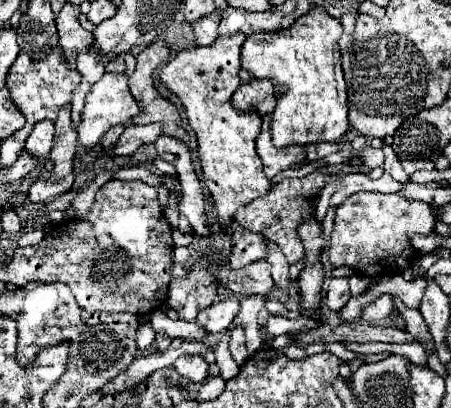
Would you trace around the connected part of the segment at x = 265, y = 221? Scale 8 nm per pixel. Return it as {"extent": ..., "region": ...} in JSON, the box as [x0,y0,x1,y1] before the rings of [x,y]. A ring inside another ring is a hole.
{"extent":[235,169,327,265],"region":[[[321,169],[309,173],[307,177],[295,177],[295,179],[285,177],[271,189],[269,195],[259,197],[259,199],[251,201],[249,205],[241,207],[235,213],[235,221],[249,231],[263,233],[269,241],[273,241],[285,253],[287,261],[293,265],[305,253],[303,241],[299,239],[299,231],[297,231],[299,223],[303,223],[303,219],[309,219],[315,215],[315,207],[317,207],[321,189],[325,187],[325,181],[327,181],[327,175]]]}

